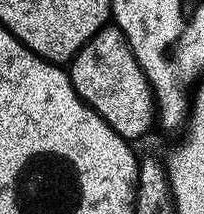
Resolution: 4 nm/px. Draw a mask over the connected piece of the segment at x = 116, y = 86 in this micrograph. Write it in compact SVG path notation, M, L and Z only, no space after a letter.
M119 27L99 29L70 60L68 74L78 96L122 139L135 141L156 127L154 90Z

